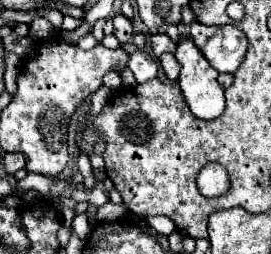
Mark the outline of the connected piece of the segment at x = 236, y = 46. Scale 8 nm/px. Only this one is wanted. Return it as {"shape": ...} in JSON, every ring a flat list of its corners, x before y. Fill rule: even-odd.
{"shape":[[193,21,191,37,219,73,235,73,245,59,247,37,235,25,207,27]]}

